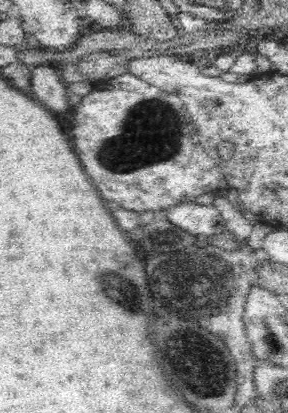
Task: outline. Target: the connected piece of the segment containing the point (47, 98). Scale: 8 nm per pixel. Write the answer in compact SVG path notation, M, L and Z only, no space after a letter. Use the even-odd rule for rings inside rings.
M41 65L33 74L32 81L33 86L29 92L37 97L45 107L63 114L75 108L67 97L70 93L69 84L65 81L61 82L52 68L45 68Z

